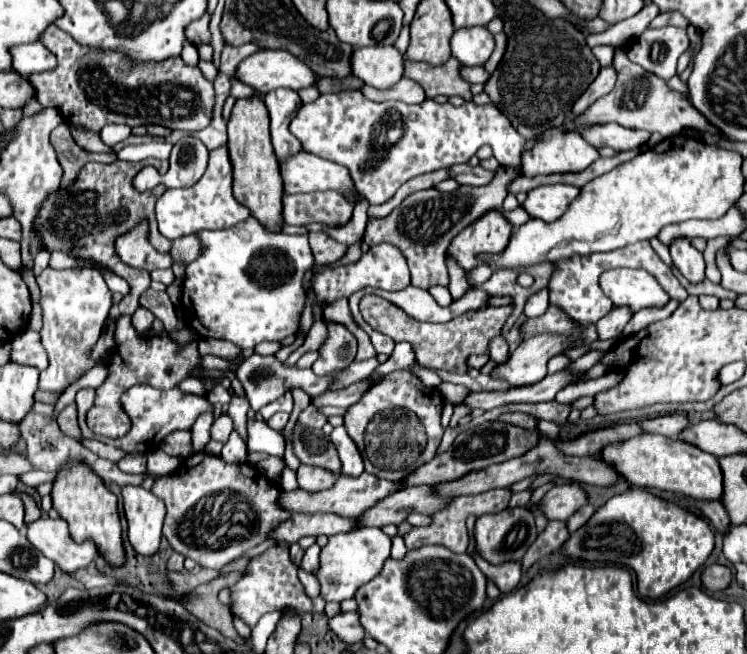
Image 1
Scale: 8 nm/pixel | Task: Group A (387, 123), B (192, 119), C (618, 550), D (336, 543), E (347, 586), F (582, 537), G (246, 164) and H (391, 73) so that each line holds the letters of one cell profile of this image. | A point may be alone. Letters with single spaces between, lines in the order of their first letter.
A
B
C F
D E
G
H

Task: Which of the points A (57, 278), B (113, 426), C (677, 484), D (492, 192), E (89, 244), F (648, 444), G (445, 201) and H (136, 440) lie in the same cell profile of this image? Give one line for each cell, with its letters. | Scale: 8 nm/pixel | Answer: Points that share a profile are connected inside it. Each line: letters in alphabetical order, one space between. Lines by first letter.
A
B
C F
D G
E
H

